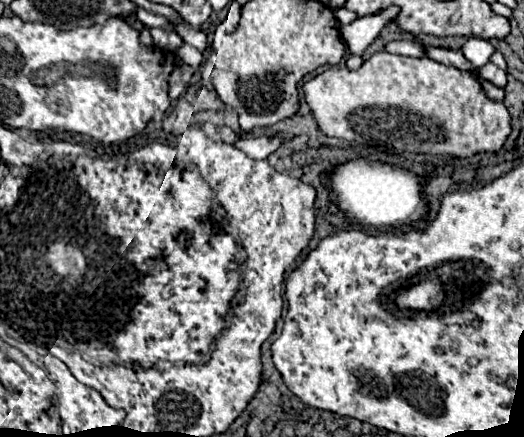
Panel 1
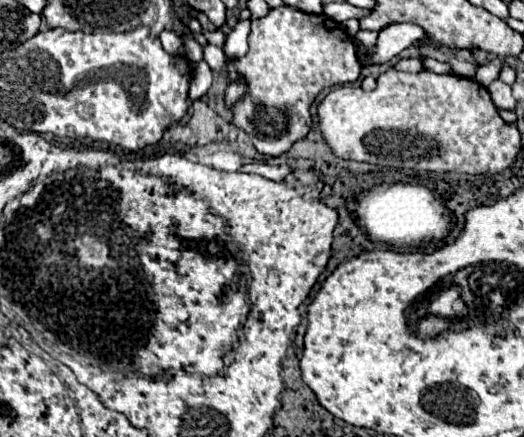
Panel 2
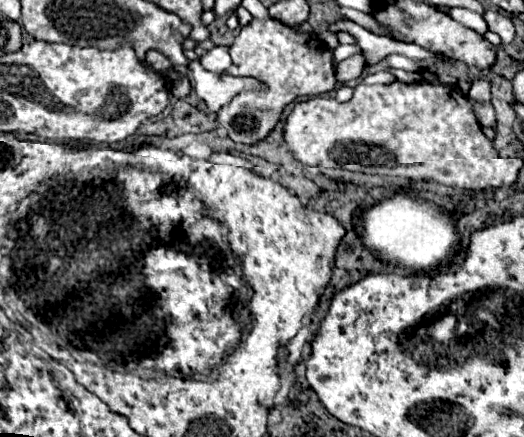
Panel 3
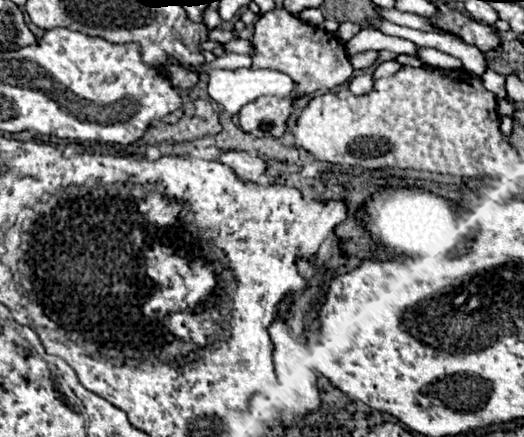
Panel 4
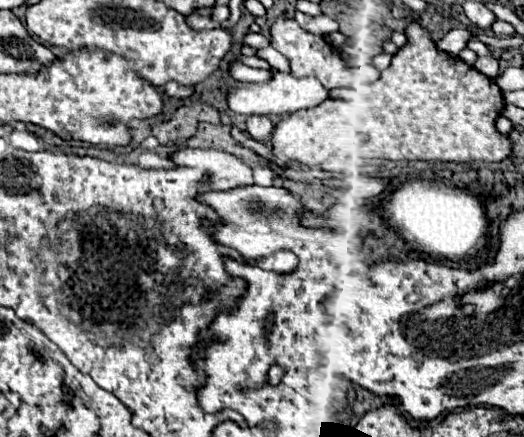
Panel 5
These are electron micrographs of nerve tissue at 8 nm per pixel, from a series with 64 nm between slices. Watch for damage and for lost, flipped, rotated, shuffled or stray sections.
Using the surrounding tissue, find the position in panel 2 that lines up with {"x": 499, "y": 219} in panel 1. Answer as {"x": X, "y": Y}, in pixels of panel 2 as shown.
{"x": 517, "y": 226}

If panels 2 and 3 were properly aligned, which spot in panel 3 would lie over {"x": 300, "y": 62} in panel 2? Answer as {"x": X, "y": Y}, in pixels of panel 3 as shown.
{"x": 281, "y": 72}

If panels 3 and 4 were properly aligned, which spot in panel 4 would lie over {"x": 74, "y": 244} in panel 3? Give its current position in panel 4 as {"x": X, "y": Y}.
{"x": 78, "y": 248}

